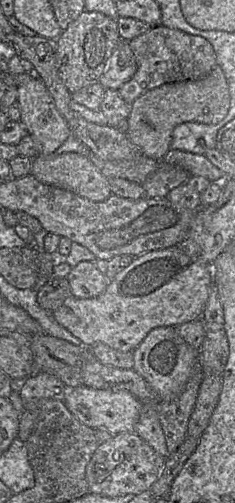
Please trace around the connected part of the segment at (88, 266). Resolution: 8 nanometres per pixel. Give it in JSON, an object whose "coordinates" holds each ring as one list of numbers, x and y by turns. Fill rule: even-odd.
{"coordinates":[[83,261,71,268,67,280,73,296,89,299,104,293,111,277,100,270,97,261]]}

